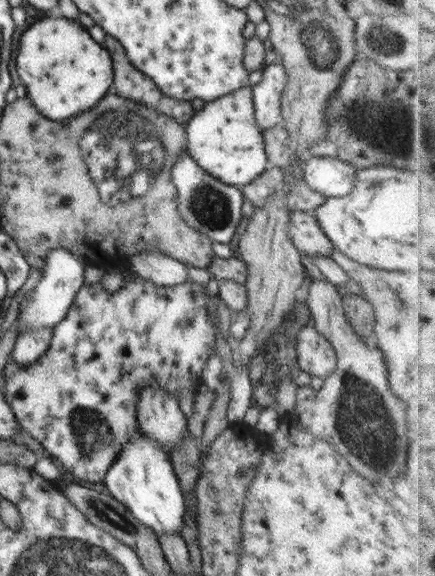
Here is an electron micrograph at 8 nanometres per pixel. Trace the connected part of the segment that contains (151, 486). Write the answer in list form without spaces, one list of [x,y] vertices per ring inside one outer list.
[[[139,426],[137,433],[127,441],[114,464],[109,467],[103,483],[106,486],[106,492],[125,505],[138,521],[149,527],[149,530],[155,532],[157,536],[159,534],[180,534],[184,524],[186,506],[183,491],[181,491],[175,469],[173,469],[172,459],[158,446],[157,441],[145,435]]]

